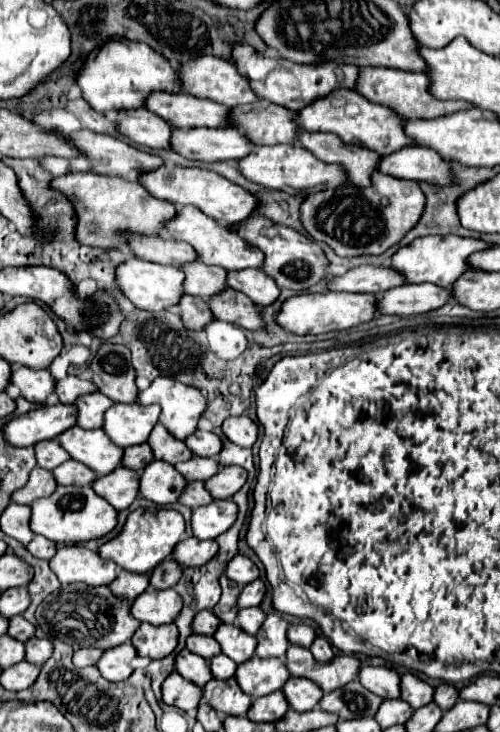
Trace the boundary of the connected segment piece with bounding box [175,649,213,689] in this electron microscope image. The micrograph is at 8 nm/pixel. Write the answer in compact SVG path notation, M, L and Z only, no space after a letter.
M183 649L181 653L175 655L175 669L189 681L193 681L197 687L205 687L209 679L213 679L207 661L201 659L199 655L193 655L189 649Z

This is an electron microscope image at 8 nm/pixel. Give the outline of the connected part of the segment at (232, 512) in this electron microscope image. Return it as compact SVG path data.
M231 499L213 501L197 507L191 515L191 529L197 539L215 539L225 533L237 519L237 505Z

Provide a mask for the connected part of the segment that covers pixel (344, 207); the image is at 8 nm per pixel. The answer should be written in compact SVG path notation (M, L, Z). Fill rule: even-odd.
M377 171L377 175L373 175L373 187L363 189L355 185L341 185L337 189L309 193L301 203L299 219L313 239L327 243L339 257L381 255L419 221L423 207L425 195L417 181L397 179ZM381 197L387 197L389 203L381 205Z

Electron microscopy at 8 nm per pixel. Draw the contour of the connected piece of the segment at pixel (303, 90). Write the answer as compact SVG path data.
M237 43L237 47L233 47L233 63L235 63L237 71L241 71L241 75L245 75L245 79L249 79L249 83L253 87L253 93L259 99L269 99L271 103L289 107L293 111L309 105L317 97L323 97L323 95L331 93L337 87L353 89L357 73L359 73L359 67L343 65L343 63L301 65L301 63L293 63L289 59L279 61L275 57L269 57L265 53L255 51L247 43Z

